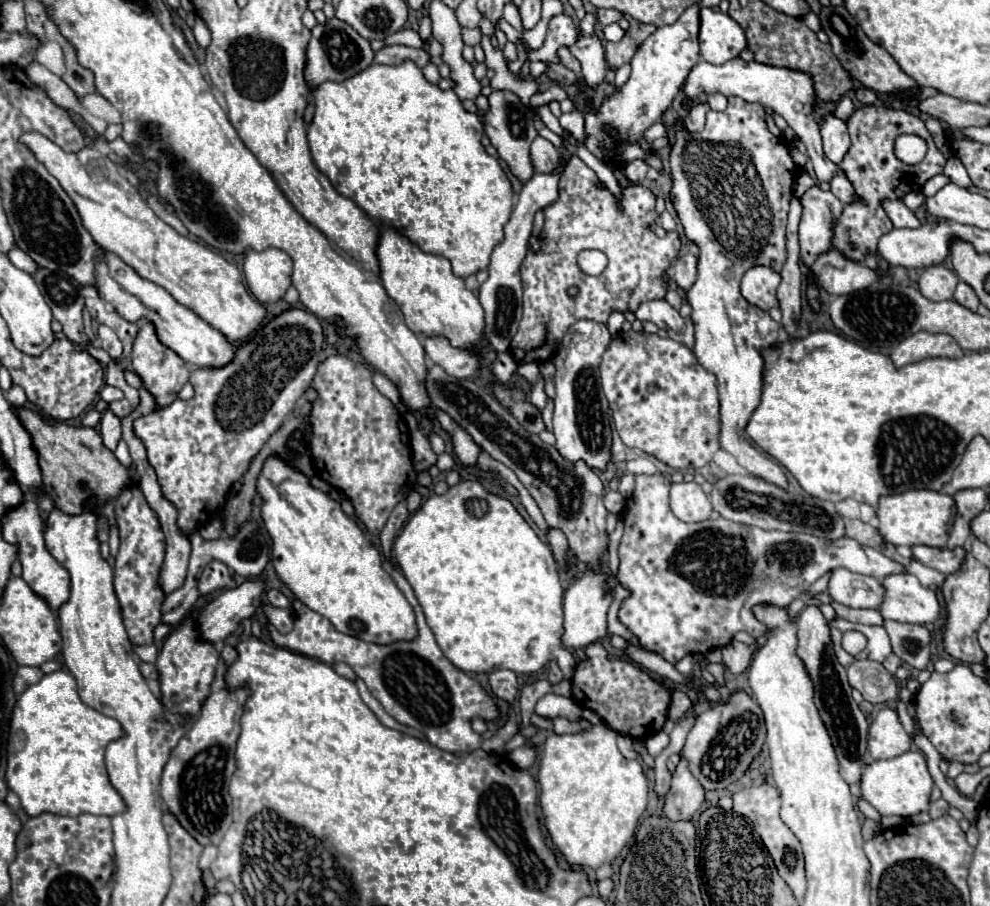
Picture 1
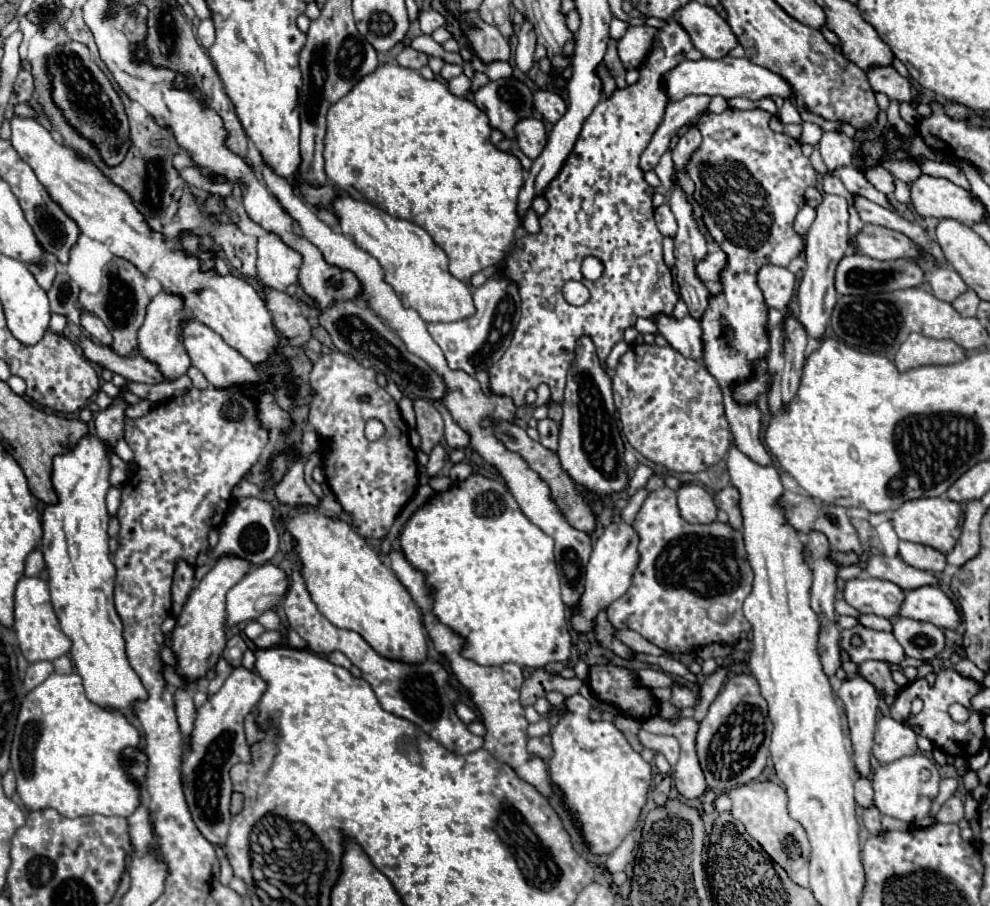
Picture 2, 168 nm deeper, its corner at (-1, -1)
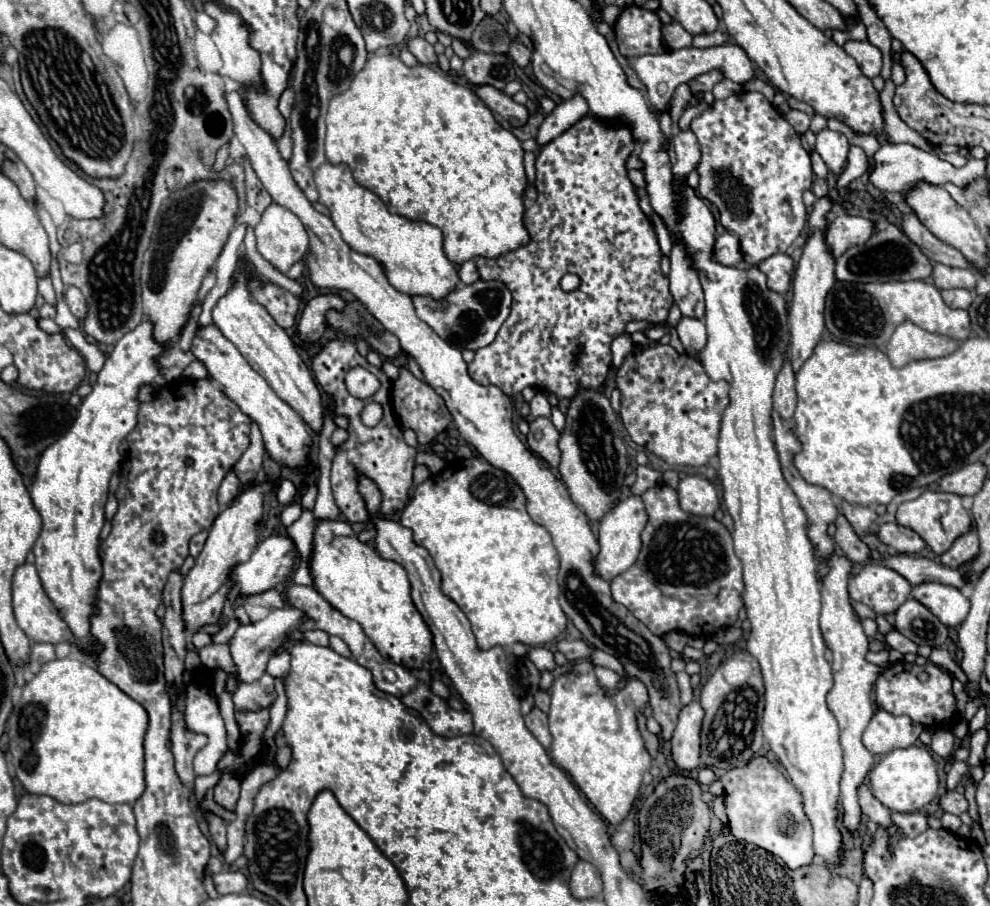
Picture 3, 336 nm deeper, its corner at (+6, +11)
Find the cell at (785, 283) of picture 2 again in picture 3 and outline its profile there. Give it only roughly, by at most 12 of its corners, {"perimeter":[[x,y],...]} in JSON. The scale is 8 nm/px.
{"perimeter":[[775,254],[759,264],[773,292],[785,294],[793,278],[793,260]]}

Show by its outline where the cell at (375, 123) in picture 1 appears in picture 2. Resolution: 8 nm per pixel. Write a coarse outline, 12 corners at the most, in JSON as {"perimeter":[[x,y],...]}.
{"perimeter":[[382,64],[328,108],[344,196],[450,274],[508,254],[520,162],[474,102]]}

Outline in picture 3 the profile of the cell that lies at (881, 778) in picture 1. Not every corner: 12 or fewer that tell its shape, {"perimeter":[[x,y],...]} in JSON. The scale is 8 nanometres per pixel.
{"perimeter":[[927,748],[889,752],[869,774],[891,812],[917,812],[939,790]]}

